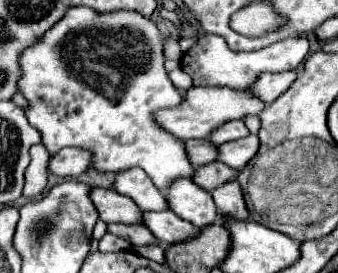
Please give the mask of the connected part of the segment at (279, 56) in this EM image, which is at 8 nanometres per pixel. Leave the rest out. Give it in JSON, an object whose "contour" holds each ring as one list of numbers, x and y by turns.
{"contour":[[202,34,198,42,184,52,180,60,180,68,192,76,194,86,234,86,234,88,248,88,262,72,286,72,296,70,296,66,308,54,308,38,296,36,274,42,256,52,234,52,230,50,226,40,218,34]]}

